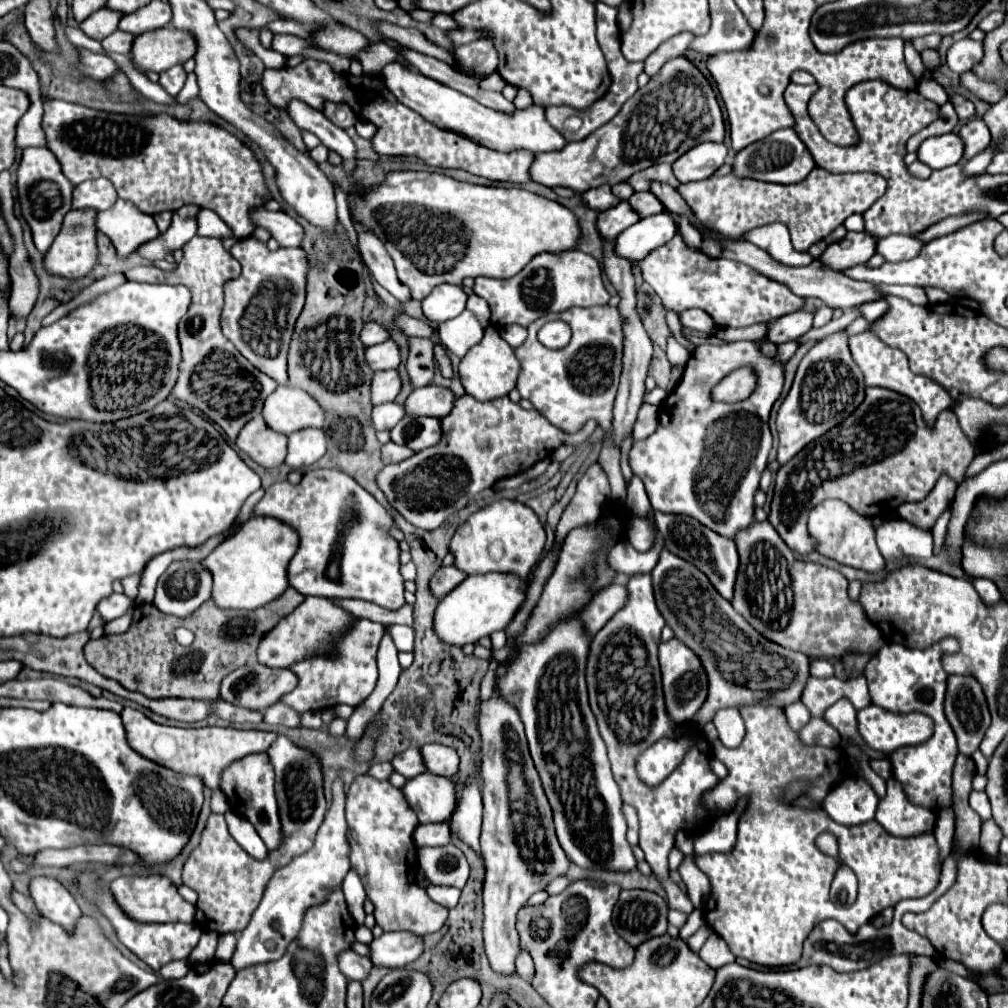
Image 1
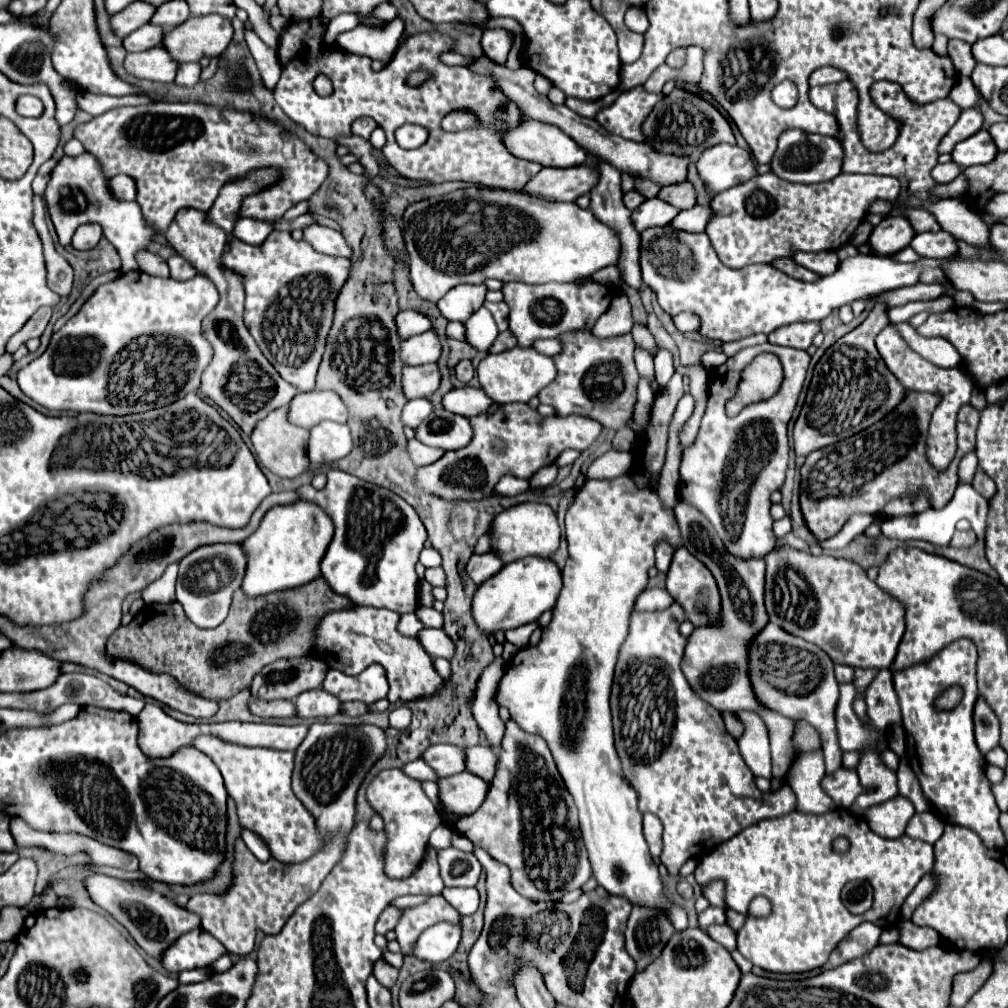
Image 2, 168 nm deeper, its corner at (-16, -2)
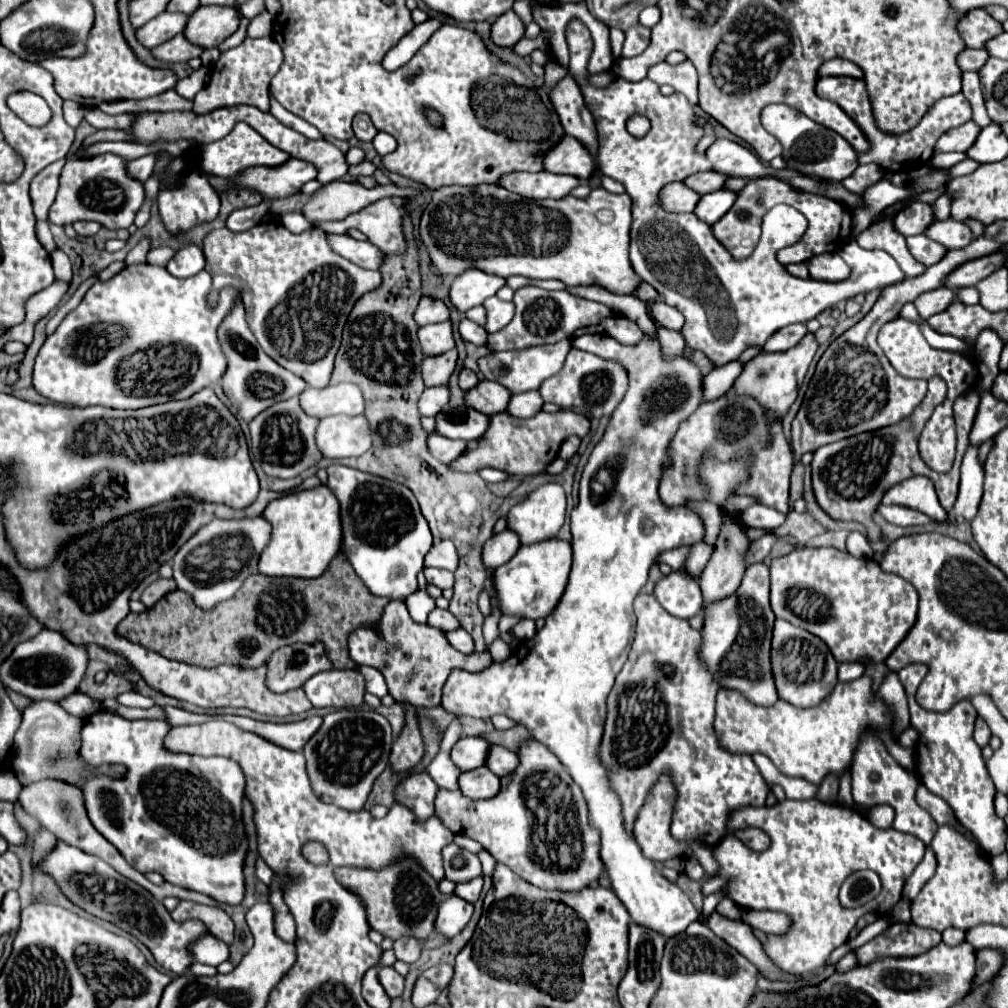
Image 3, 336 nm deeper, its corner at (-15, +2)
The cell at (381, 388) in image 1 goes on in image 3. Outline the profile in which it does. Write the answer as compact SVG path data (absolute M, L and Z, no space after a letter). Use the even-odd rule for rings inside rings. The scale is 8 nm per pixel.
M449 350L439 356L427 356L421 364L421 376L425 386L445 386L455 370L457 350Z

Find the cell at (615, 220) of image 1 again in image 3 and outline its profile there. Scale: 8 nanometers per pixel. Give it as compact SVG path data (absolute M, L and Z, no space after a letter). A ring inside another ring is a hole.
M671 182L661 188L659 192L659 206L667 208L667 212L683 214L683 212L693 212L695 204L699 202L699 194L689 190L681 182Z

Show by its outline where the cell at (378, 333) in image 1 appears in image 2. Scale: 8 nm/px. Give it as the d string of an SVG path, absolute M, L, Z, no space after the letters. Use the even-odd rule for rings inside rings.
M404 310L400 312L400 316L396 316L396 324L398 324L398 332L400 338L410 338L416 334L422 334L426 330L432 328L432 322L426 314L418 312L418 310Z

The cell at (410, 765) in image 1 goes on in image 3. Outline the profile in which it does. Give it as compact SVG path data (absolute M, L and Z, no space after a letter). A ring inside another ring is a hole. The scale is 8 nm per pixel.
M461 738L453 750L451 760L459 770L475 770L485 764L489 744L483 738Z

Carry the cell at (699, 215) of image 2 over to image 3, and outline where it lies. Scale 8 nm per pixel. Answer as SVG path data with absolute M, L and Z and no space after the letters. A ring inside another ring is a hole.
M731 190L711 192L711 194L701 196L693 214L699 216L699 220L703 220L705 224L711 226L733 206L733 202L735 202L735 192L731 192Z

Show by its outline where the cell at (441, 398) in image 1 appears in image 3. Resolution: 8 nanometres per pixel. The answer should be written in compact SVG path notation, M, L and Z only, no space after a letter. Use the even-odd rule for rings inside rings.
M481 380L477 386L473 386L471 390L467 390L463 394L467 408L479 410L487 416L503 412L507 408L509 398L511 398L509 390L497 382L491 382L491 380Z

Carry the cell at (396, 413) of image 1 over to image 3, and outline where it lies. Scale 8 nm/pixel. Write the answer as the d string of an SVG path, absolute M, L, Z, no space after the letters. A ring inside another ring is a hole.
M447 386L425 388L423 396L419 398L419 414L421 416L435 416L447 402L449 402Z

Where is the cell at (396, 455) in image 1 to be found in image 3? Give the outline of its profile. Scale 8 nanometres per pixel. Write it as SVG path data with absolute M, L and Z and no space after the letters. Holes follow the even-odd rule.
M429 434L429 438L427 438L427 448L429 448L431 456L435 456L439 462L451 462L465 450L465 446L467 446L467 442L463 442L463 440L449 440L449 438L435 436L435 434Z

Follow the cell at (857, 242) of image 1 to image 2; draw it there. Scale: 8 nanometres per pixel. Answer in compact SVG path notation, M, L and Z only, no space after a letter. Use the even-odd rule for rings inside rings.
M886 216L872 232L868 244L872 244L874 254L896 254L910 244L914 238L914 228L906 216Z

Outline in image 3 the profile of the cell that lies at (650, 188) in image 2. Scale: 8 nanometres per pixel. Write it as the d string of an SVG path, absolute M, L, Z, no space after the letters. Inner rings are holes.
M573 18L567 24L567 44L569 44L569 52L571 52L571 62L569 62L569 70L575 76L583 98L585 98L585 106L589 108L589 112L595 118L595 126L597 126L597 134L599 134L599 170L605 176L611 176L615 180L619 180L625 186L625 192L633 198L633 224L631 224L631 264L635 274L645 280L647 284L651 284L661 300L669 306L675 306L683 316L685 316L685 326L683 326L683 336L685 342L689 344L689 348L693 350L701 350L705 352L715 366L727 364L731 360L735 360L747 346L763 346L765 340L779 328L795 324L795 322L809 322L813 318L817 318L817 314L821 314L827 308L833 308L835 304L855 298L857 294L867 294L871 290L881 290L885 286L897 284L901 280L905 280L903 270L899 268L899 264L895 264L895 260L891 256L887 256L887 252L879 252L879 250L863 250L857 246L855 240L849 240L843 248L841 248L841 258L845 260L845 264L851 268L851 276L847 280L841 282L823 282L823 280L813 280L813 278L795 278L791 276L783 264L777 262L775 252L785 247L792 246L805 234L807 230L807 220L803 214L799 214L795 208L791 206L775 206L773 210L769 210L763 218L763 234L761 240L757 244L757 250L745 258L745 260L733 260L731 254L715 240L711 226L707 226L705 222L701 222L697 216L693 214L669 214L665 210L661 210L657 206L657 194L659 190L669 184L669 182L679 182L695 172L703 172L703 170L711 170L711 164L707 162L705 154L697 154L695 152L695 144L699 142L699 138L703 136L703 130L693 126L693 118L695 118L695 110L689 104L689 100L683 94L671 94L665 96L661 94L659 86L655 82L651 82L649 78L639 80L639 82L627 82L623 78L613 80L607 88L593 88L587 84L587 60L589 54L593 50L593 42L591 36L587 32L587 26L581 24L581 20ZM635 114L647 116L651 120L651 128L643 138L635 138L627 132L627 120Z

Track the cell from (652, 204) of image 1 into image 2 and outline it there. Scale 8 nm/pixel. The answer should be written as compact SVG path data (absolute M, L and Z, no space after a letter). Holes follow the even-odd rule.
M686 180L686 182L680 182L680 184L664 186L660 190L660 198L668 200L670 204L676 204L676 208L680 208L680 210L686 210L686 208L692 208L696 204L696 190Z

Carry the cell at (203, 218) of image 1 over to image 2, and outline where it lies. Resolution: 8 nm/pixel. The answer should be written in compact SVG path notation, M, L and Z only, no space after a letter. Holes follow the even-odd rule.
M240 218L236 222L234 228L234 236L248 242L248 244L262 244L266 240L266 236L272 232L272 224L264 222L264 220L256 220L256 218Z

